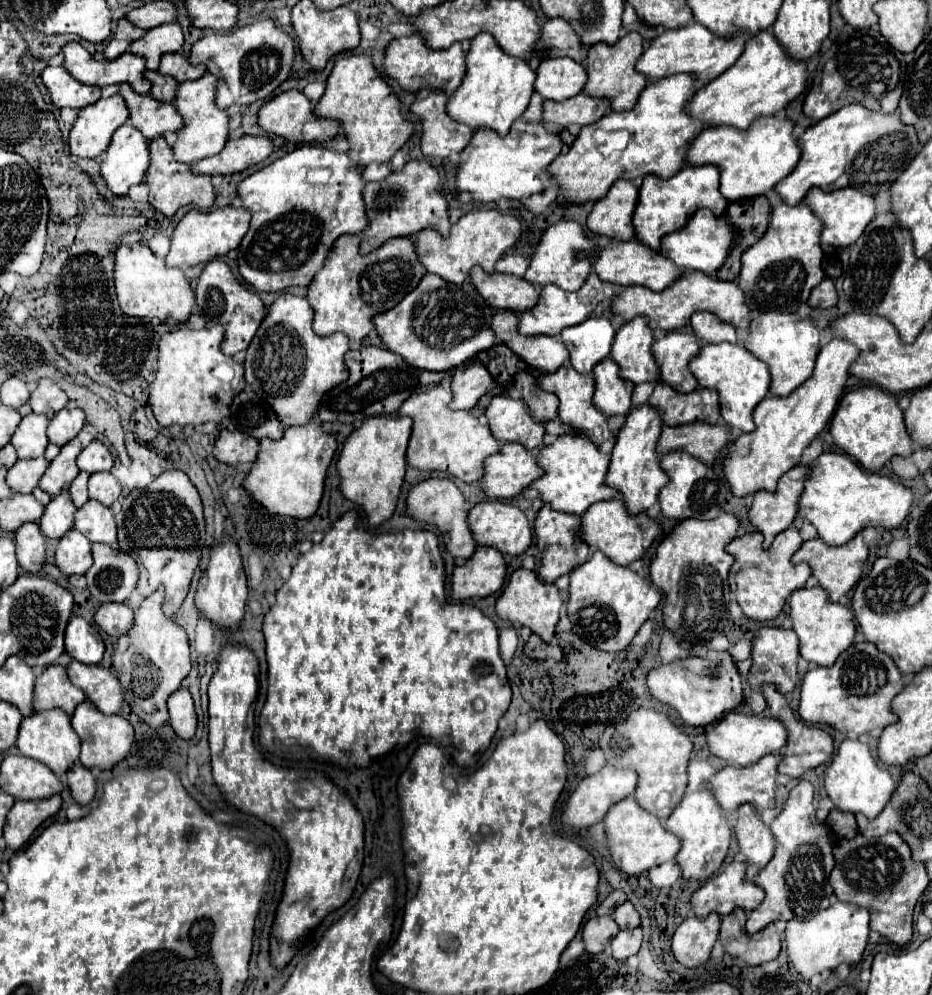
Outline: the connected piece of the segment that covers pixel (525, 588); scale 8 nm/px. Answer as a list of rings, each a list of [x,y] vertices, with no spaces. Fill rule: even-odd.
[[[516,569],[510,575],[502,595],[496,601],[496,613],[500,619],[530,627],[532,633],[536,633],[546,643],[554,635],[560,607],[562,607],[562,597],[558,593],[558,587],[554,583],[544,583],[534,571],[528,571],[528,569]]]

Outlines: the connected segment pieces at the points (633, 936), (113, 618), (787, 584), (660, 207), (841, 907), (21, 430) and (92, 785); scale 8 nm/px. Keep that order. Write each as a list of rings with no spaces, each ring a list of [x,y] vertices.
[[[628,929],[628,931],[620,931],[614,939],[612,939],[612,955],[618,961],[628,959],[630,955],[636,955],[642,943],[642,929]]]
[[[104,603],[100,605],[100,609],[94,615],[96,625],[108,633],[110,637],[118,639],[122,635],[126,635],[132,629],[134,623],[134,611],[130,607],[126,607],[124,603]]]
[[[790,527],[774,539],[770,549],[762,549],[762,535],[758,531],[748,533],[740,539],[734,539],[726,547],[726,551],[734,557],[734,565],[730,567],[730,573],[728,573],[730,587],[746,617],[756,619],[756,621],[776,619],[778,613],[782,611],[786,599],[790,597],[790,593],[804,587],[806,579],[812,575],[810,567],[806,563],[800,563],[800,565],[790,563],[790,557],[794,555],[794,551],[800,545],[802,545],[802,539],[800,539],[798,531],[794,527]]]
[[[684,165],[670,179],[658,179],[654,175],[644,177],[644,183],[640,187],[638,207],[632,217],[636,239],[654,251],[660,251],[662,237],[666,237],[674,231],[680,231],[698,209],[708,207],[716,215],[722,215],[728,207],[728,201],[720,195],[718,181],[720,181],[720,171],[714,165],[702,165],[702,167]]]
[[[836,901],[824,911],[818,911],[808,921],[792,919],[786,925],[786,947],[794,969],[802,979],[810,979],[822,971],[834,971],[840,963],[858,963],[868,943],[868,909]]]
[[[30,413],[30,415],[22,417],[22,421],[20,421],[20,425],[18,425],[18,429],[10,441],[20,459],[44,455],[44,449],[48,445],[48,437],[46,437],[48,423],[50,421],[46,415]]]
[[[80,763],[72,765],[72,769],[68,769],[66,773],[66,783],[70,787],[72,799],[78,805],[88,805],[92,801],[94,791],[96,791],[96,781],[86,767],[82,767]]]

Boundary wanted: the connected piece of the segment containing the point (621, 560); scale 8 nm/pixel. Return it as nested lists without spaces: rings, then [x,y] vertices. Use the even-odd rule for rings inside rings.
[[[612,499],[612,501],[600,501],[592,505],[584,515],[582,515],[582,539],[590,547],[602,551],[612,563],[618,565],[630,565],[632,561],[640,559],[646,549],[652,545],[654,537],[660,535],[660,527],[646,515],[628,515],[622,499]]]

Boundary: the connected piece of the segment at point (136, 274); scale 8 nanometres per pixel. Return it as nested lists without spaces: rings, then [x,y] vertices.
[[[140,243],[120,245],[114,255],[114,287],[124,315],[174,323],[184,323],[188,319],[190,307],[194,307],[196,299],[192,285],[186,281],[186,275],[178,267],[168,267],[160,257],[156,257]]]

